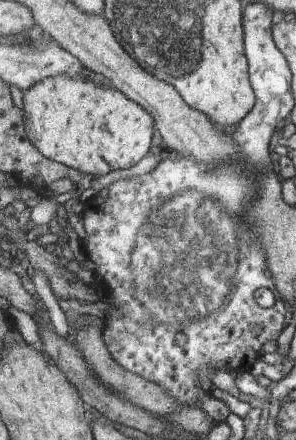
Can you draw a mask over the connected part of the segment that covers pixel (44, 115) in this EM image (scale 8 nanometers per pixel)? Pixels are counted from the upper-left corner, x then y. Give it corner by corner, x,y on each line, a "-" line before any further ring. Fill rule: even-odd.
49,76
23,92
23,110
27,134
39,152
85,174
92,173
101,158
111,168
129,168
154,152
153,114
124,92
101,88
89,78

